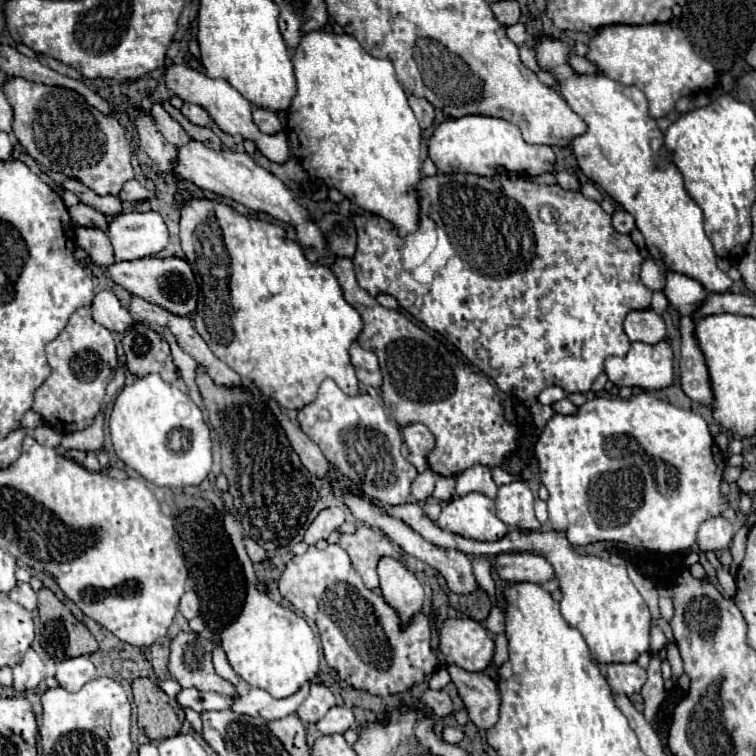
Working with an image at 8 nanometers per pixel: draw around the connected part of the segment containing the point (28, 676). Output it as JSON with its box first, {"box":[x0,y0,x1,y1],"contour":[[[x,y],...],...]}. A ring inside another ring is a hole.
{"box":[14,649,46,693],"contour":[[[28,649],[24,659],[14,667],[14,689],[24,693],[36,689],[46,677],[46,667],[34,649]]]}

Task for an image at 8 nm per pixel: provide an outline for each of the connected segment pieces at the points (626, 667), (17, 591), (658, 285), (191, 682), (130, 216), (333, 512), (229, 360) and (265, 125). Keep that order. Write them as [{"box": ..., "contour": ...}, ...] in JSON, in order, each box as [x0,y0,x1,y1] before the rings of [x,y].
[{"box":[606,663,646,695],"contour":[[[608,663],[606,677],[614,693],[634,695],[646,683],[646,671],[638,663]]]},{"box":[10,583,36,611],"contour":[[[18,583],[12,591],[10,591],[10,599],[24,605],[28,611],[36,609],[36,593],[28,583]]]},{"box":[640,259,664,291],"contour":[[[644,259],[642,263],[642,271],[640,271],[640,279],[642,283],[650,289],[650,291],[662,291],[664,289],[664,271],[660,265],[656,265],[652,259]]]},{"box":[168,631,236,695],"contour":[[[180,631],[170,641],[168,671],[182,687],[194,687],[200,691],[216,691],[222,695],[234,695],[236,689],[216,675],[212,665],[214,643],[208,635],[194,631]]]},{"box":[108,213,170,261],"contour":[[[120,213],[110,219],[108,237],[118,261],[152,257],[166,249],[170,237],[160,213]]]},{"box":[304,507,344,545],"contour":[[[328,507],[322,513],[318,513],[318,517],[312,521],[312,525],[304,535],[304,541],[308,545],[314,545],[320,539],[326,539],[342,523],[344,523],[344,511],[340,507]]]},{"box":[180,199,362,409],"contour":[[[192,199],[188,201],[182,211],[180,211],[180,241],[182,241],[182,249],[186,253],[188,263],[192,265],[192,271],[196,273],[196,281],[200,285],[200,295],[198,295],[198,309],[192,315],[192,323],[196,327],[196,331],[202,335],[202,339],[210,345],[212,353],[224,361],[230,369],[234,369],[240,377],[248,377],[266,397],[278,401],[282,407],[286,409],[302,409],[304,405],[312,403],[316,399],[316,391],[318,385],[330,377],[338,383],[338,387],[346,393],[346,395],[356,395],[358,393],[358,379],[354,373],[354,367],[350,363],[350,355],[348,355],[348,347],[356,341],[358,333],[362,331],[362,317],[360,313],[346,303],[346,299],[342,297],[342,289],[338,285],[336,275],[332,273],[332,269],[328,265],[322,263],[312,263],[308,261],[302,245],[298,245],[298,241],[286,241],[286,231],[284,227],[276,225],[276,223],[268,223],[262,219],[250,219],[246,215],[240,215],[236,209],[232,209],[230,205],[212,201],[212,199]]]},{"box":[252,109,280,135],"contour":[[[256,109],[252,113],[252,119],[254,123],[258,125],[258,129],[262,133],[268,133],[268,135],[274,135],[280,131],[280,119],[276,117],[274,111],[266,111],[266,109]]]}]

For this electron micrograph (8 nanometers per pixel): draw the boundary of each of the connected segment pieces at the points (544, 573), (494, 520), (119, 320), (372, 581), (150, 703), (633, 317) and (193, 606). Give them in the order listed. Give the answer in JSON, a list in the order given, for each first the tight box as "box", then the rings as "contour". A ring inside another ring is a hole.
[{"box":[494,553,554,583],"contour":[[[502,553],[496,557],[494,567],[504,581],[532,581],[546,583],[554,579],[554,567],[542,555],[532,553]]]},{"box":[438,493,508,541],"contour":[[[468,493],[442,507],[438,527],[476,541],[498,541],[508,527],[496,517],[494,501],[482,493]]]},{"box":[92,291,134,333],"contour":[[[112,291],[96,293],[94,303],[92,303],[92,317],[100,325],[118,333],[124,333],[130,325],[134,325],[130,311],[120,305],[118,297]]]},{"box":[338,525,402,589],"contour":[[[360,525],[354,535],[344,533],[338,545],[342,549],[346,549],[346,553],[352,559],[354,569],[360,573],[360,577],[368,589],[378,587],[376,565],[378,565],[380,557],[390,555],[390,557],[402,559],[402,553],[394,547],[394,543],[382,531],[372,529],[368,525]]]},{"box":[132,677,184,741],"contour":[[[138,677],[132,683],[132,691],[138,707],[138,727],[148,735],[148,739],[160,741],[180,731],[184,711],[158,687],[156,681]]]},{"box":[624,309,666,343],"contour":[[[636,309],[626,315],[624,331],[630,341],[644,341],[644,343],[658,343],[666,335],[666,323],[662,315],[652,309]]]},{"box":[178,589,198,619],"contour":[[[188,589],[182,597],[180,597],[180,605],[178,605],[180,613],[186,619],[192,619],[198,615],[198,595],[194,593],[194,589]]]}]

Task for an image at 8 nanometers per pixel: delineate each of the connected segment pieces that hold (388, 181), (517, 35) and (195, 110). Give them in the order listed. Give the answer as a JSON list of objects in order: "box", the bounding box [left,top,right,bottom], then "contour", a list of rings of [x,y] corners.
[{"box":[286,31,420,235],"contour":[[[314,31],[302,37],[292,63],[300,87],[288,109],[286,137],[292,155],[310,175],[322,179],[328,187],[336,187],[354,205],[390,221],[398,235],[414,233],[420,225],[420,125],[408,105],[404,89],[396,81],[392,61],[368,55],[350,35]]]},{"box":[506,23,528,45],"contour":[[[522,23],[508,25],[508,27],[506,27],[506,35],[508,35],[516,45],[520,45],[520,43],[524,43],[524,41],[528,39],[528,31],[526,31],[526,27],[524,27]]]},{"box":[180,103,210,127],"contour":[[[184,103],[182,105],[182,109],[180,109],[194,125],[200,125],[200,127],[204,127],[204,125],[210,125],[210,115],[206,113],[206,109],[202,109],[200,105],[194,105],[194,103]]]}]

